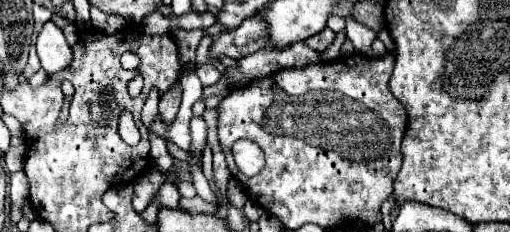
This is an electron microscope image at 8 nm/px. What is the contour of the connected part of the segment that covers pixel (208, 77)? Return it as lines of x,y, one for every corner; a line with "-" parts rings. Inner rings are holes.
205,64
201,68
197,68
197,74
199,74
199,80
203,86
209,86
209,84
215,84
215,80
219,80
219,70
215,70
211,64

